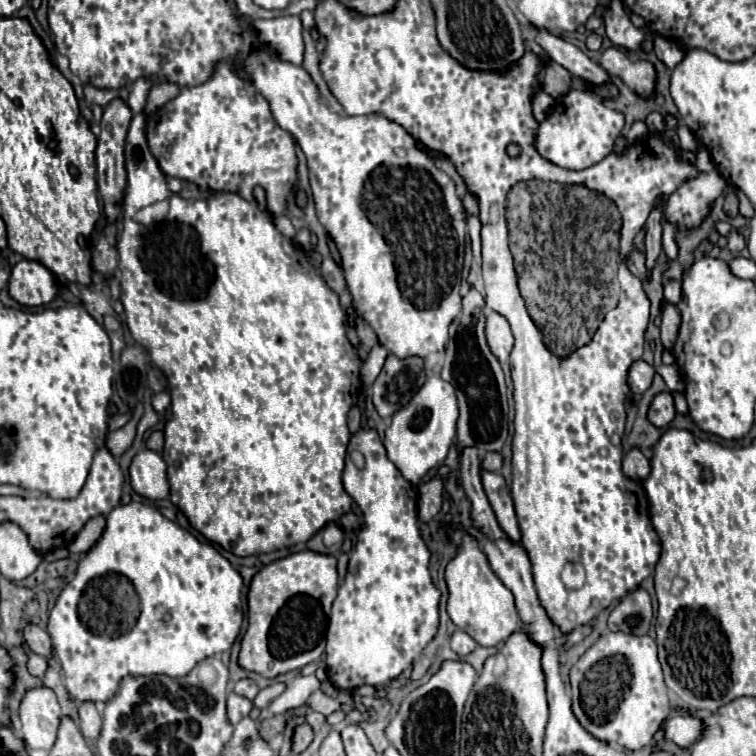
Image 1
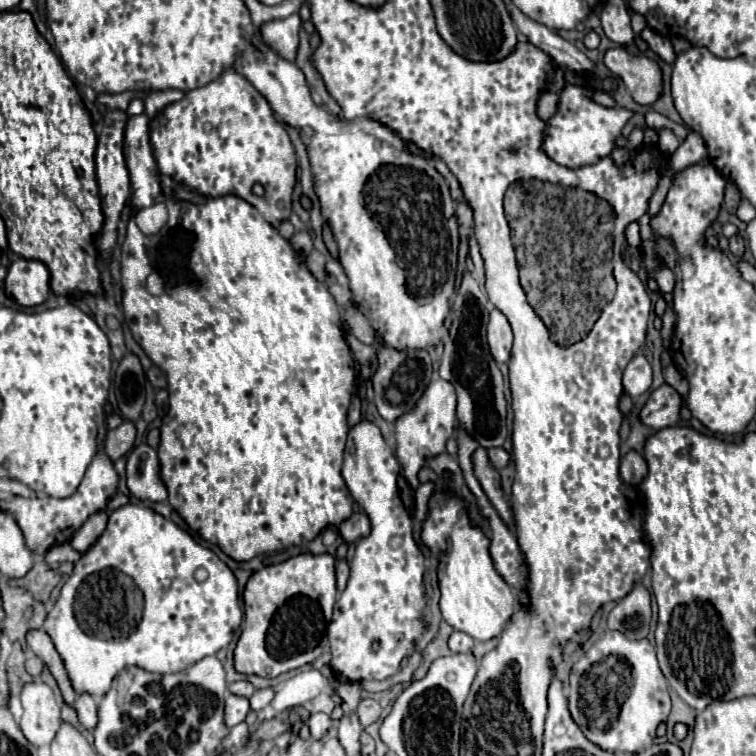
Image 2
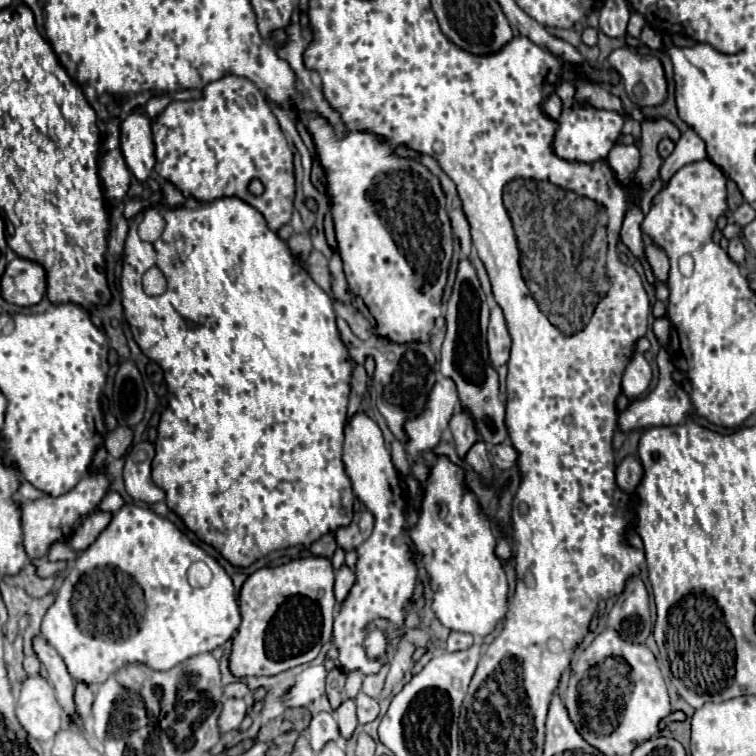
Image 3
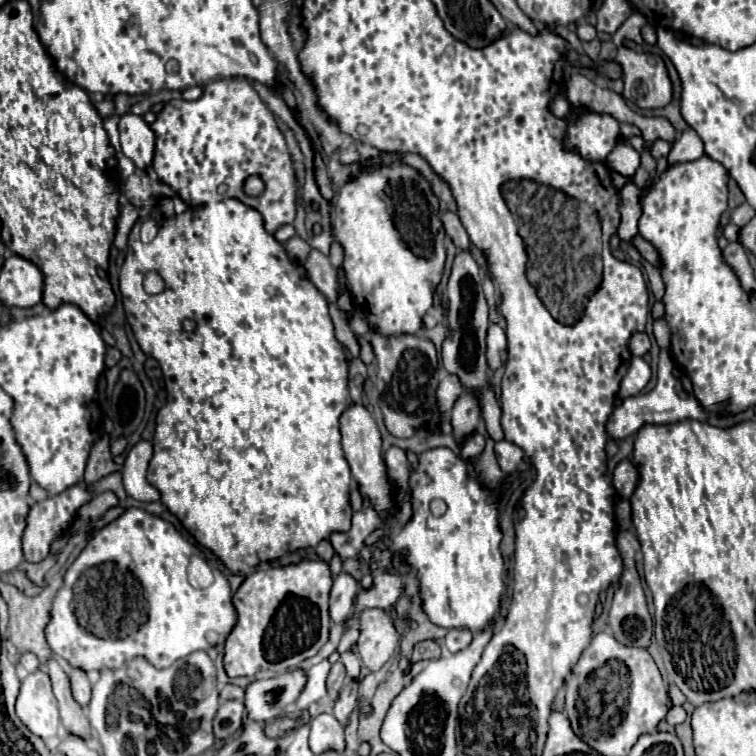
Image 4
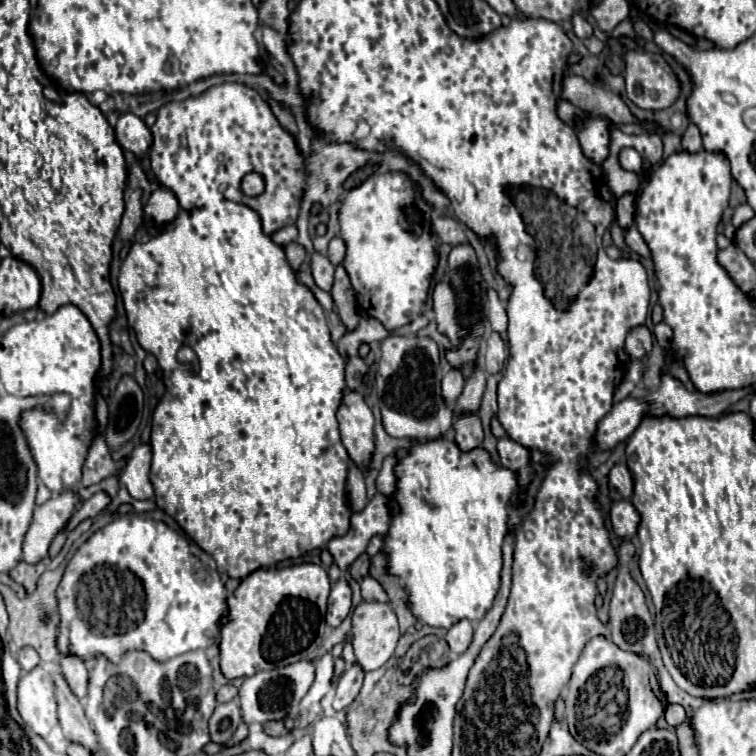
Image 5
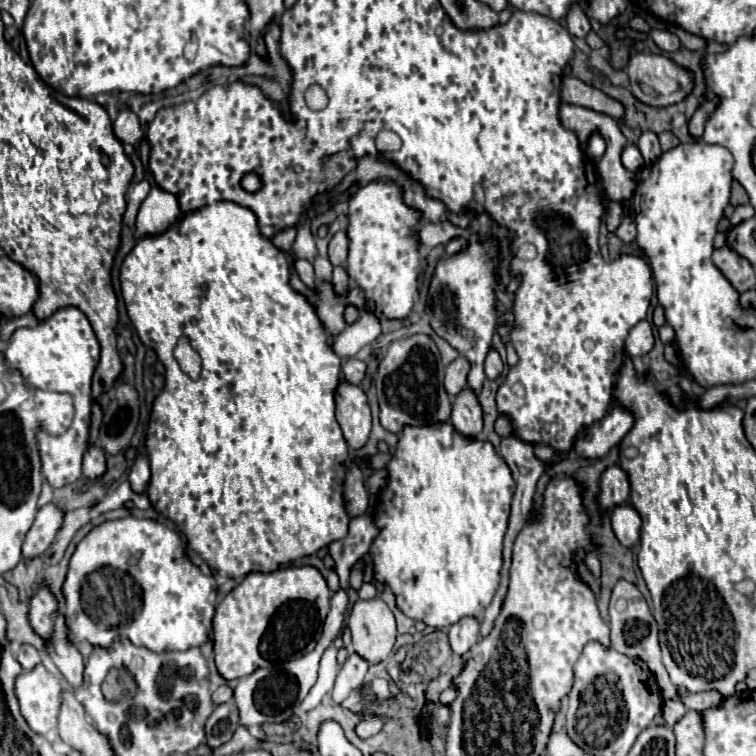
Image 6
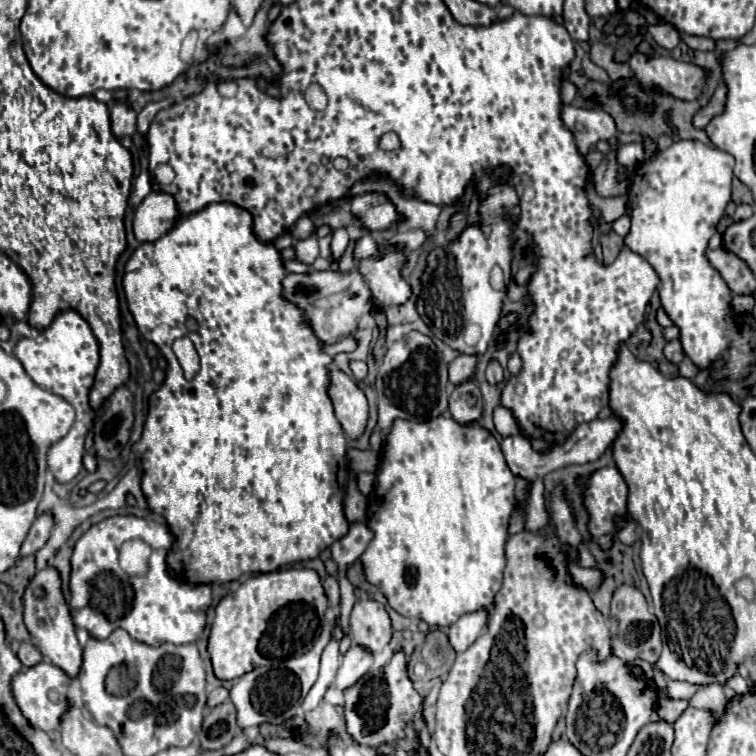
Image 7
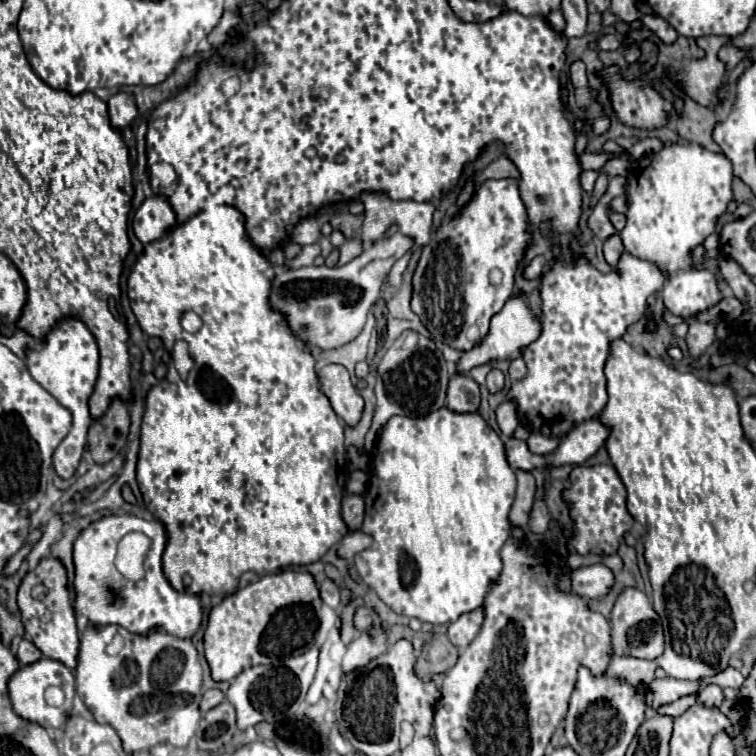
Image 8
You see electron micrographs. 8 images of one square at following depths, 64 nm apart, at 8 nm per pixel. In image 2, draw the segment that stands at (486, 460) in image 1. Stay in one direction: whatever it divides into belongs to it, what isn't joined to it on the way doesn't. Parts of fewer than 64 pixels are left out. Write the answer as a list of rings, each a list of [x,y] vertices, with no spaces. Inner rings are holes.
[[[490,448],[490,450],[488,450],[488,458],[490,458],[490,464],[492,464],[496,470],[500,470],[500,468],[504,468],[504,466],[508,464],[510,454],[508,454],[504,448]]]

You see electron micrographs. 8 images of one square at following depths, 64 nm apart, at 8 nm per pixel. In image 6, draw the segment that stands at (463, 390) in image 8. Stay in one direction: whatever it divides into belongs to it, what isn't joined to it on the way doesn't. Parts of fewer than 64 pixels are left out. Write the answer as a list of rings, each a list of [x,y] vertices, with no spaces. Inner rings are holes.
[[[464,388],[452,404],[452,426],[466,438],[476,438],[482,432],[482,408],[472,390]]]

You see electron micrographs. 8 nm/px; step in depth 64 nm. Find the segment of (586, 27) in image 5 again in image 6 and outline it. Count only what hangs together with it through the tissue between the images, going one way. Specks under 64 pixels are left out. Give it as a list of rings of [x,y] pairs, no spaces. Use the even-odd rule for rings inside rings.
[[[572,4],[570,12],[566,16],[566,22],[568,22],[570,34],[576,38],[586,38],[586,34],[590,32],[590,22],[578,4]]]

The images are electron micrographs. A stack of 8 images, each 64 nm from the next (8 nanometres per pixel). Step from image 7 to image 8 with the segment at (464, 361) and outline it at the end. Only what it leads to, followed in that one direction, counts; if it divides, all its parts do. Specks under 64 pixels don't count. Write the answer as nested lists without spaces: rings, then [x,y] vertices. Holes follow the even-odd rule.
[[[516,296],[516,298],[510,298],[506,302],[506,306],[492,318],[492,328],[488,332],[488,336],[484,338],[484,344],[478,344],[476,348],[468,350],[462,354],[462,358],[456,362],[454,366],[454,372],[456,374],[468,374],[474,366],[480,366],[480,364],[486,364],[494,358],[518,358],[520,356],[520,348],[528,346],[532,340],[536,340],[540,336],[540,322],[538,318],[530,312],[530,308],[526,306],[526,300],[524,296]]]

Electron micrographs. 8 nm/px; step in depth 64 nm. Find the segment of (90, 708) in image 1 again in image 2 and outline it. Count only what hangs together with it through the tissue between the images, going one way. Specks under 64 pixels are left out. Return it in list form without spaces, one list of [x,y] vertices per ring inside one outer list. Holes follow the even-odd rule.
[[[78,696],[76,702],[74,702],[74,708],[78,712],[78,720],[80,724],[92,732],[98,724],[98,706],[96,706],[96,700],[94,696]]]

